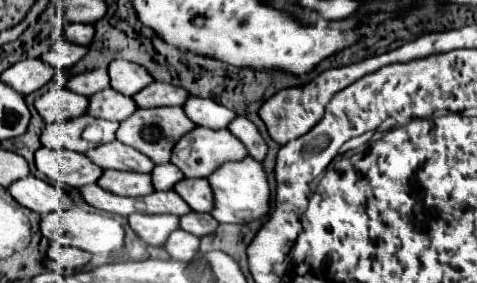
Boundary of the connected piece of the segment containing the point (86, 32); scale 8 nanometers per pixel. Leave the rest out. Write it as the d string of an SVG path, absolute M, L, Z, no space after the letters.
M69 23L65 27L65 39L77 43L77 45L87 45L87 39L93 39L93 25L87 23Z

